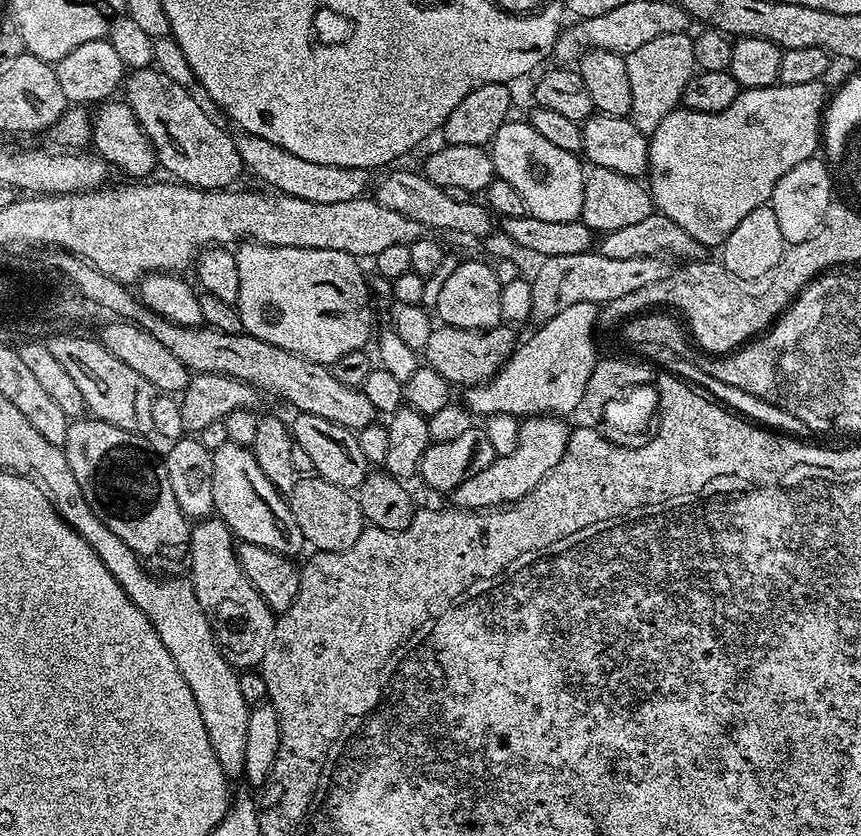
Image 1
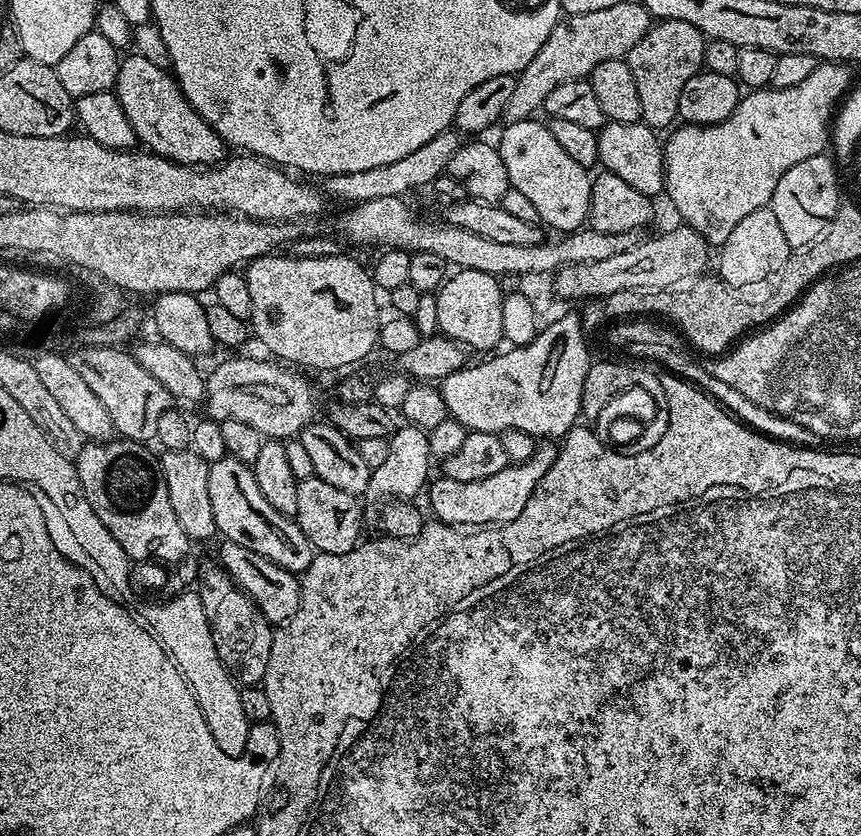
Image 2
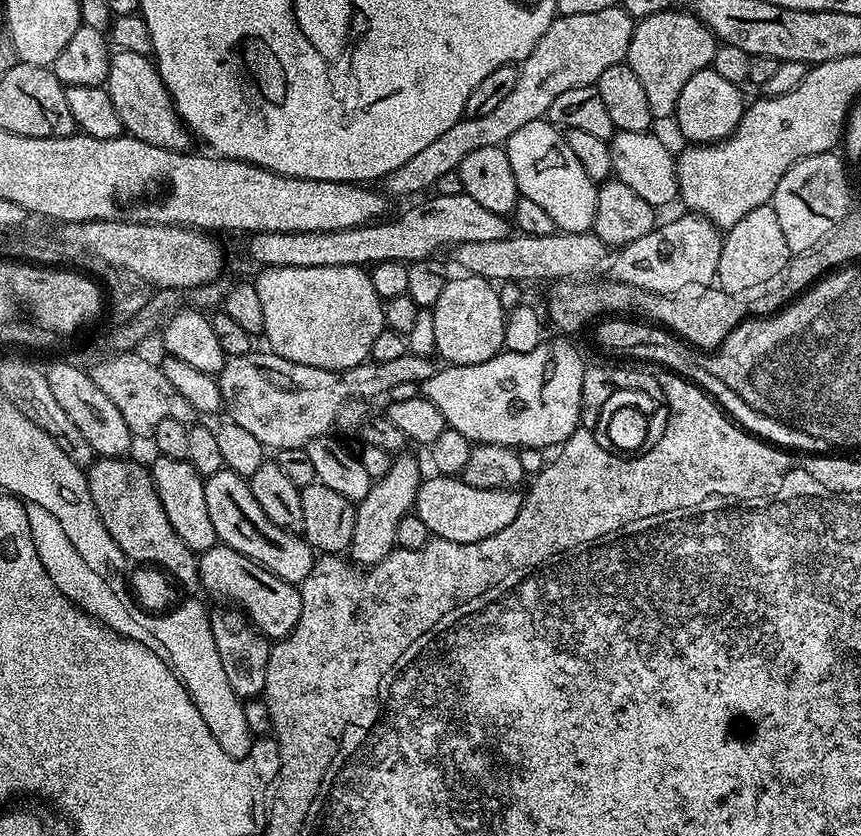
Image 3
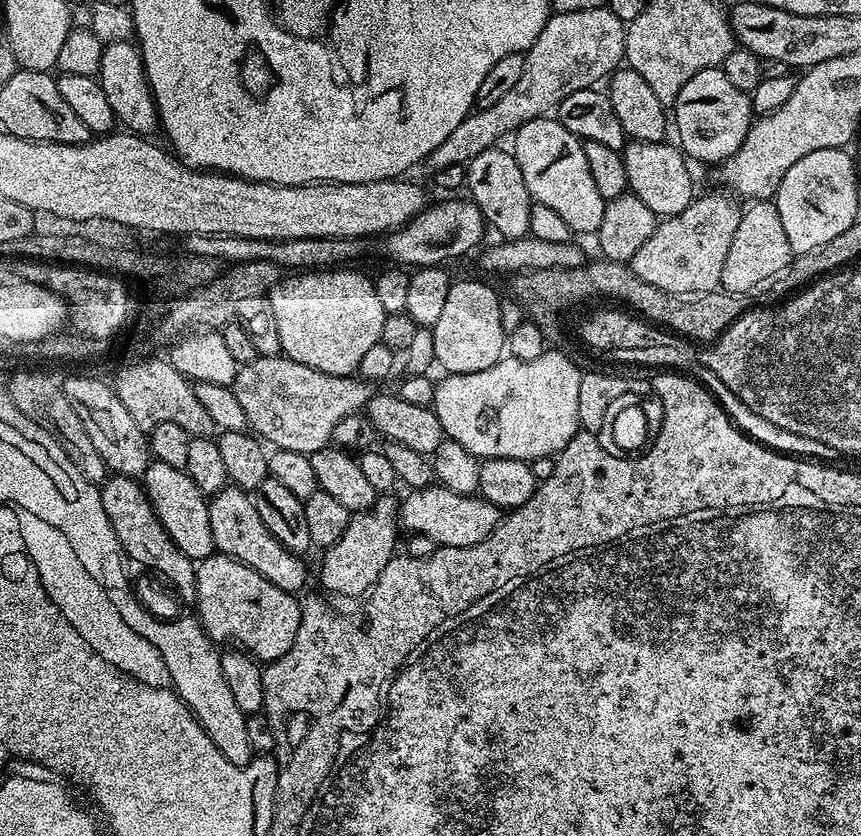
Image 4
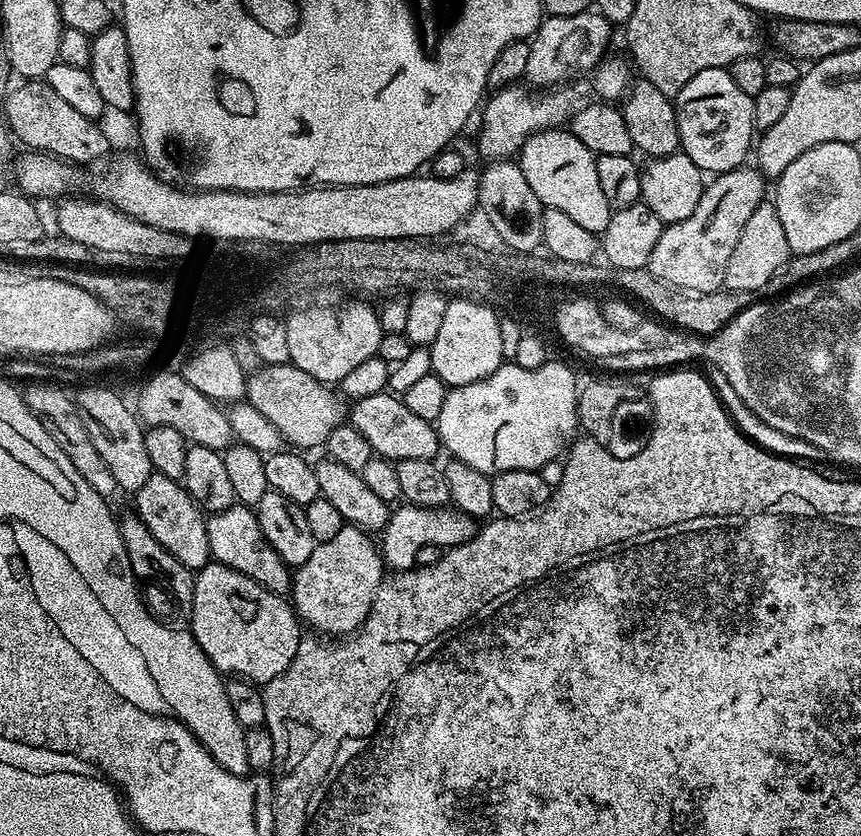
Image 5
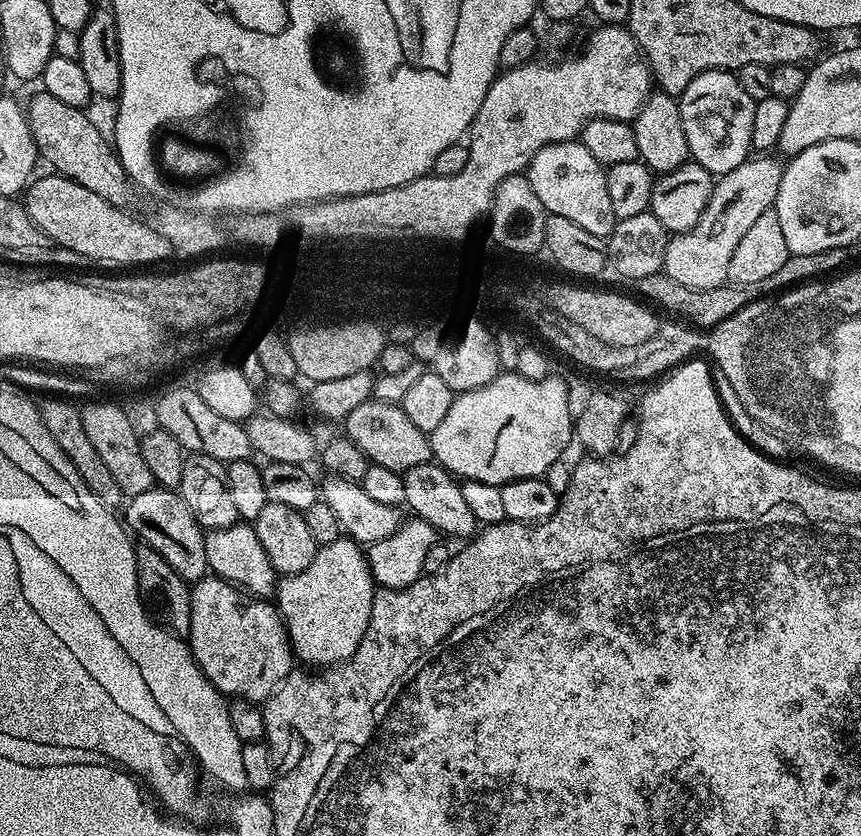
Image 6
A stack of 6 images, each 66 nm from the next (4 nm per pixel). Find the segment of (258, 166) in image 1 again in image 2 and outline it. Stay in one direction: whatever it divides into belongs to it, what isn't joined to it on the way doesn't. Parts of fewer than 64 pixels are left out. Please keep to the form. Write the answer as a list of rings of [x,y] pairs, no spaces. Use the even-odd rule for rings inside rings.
[[[449,130],[430,138],[426,146],[418,146],[414,154],[406,154],[406,158],[398,158],[398,162],[389,162],[386,166],[373,166],[371,170],[354,170],[350,174],[334,174],[323,177],[322,192],[325,197],[333,196],[336,200],[348,200],[349,205],[370,202],[374,198],[405,197],[406,192],[414,188],[435,185],[445,175],[450,158],[460,149],[462,136],[459,131]]]

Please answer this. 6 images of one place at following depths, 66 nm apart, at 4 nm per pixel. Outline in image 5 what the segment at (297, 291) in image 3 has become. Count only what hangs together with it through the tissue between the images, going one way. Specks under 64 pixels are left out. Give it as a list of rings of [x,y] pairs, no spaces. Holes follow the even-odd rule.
[[[352,300],[349,304],[341,306],[337,312],[314,312],[315,310],[293,311],[286,320],[286,343],[290,346],[290,363],[298,370],[306,370],[306,374],[310,374],[310,378],[318,378],[324,384],[329,386],[339,385],[342,378],[346,378],[346,374],[350,374],[350,370],[354,370],[354,366],[358,366],[362,362],[366,362],[366,358],[377,355],[380,351],[380,339],[384,337],[385,332],[380,329],[380,318],[375,307],[371,308],[368,304],[363,304],[360,300]]]

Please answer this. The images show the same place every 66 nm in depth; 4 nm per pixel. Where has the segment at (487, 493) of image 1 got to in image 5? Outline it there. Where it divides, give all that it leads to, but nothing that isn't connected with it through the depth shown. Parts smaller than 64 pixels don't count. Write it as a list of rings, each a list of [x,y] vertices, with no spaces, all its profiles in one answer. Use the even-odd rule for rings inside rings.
[[[401,503],[400,509],[393,511],[388,517],[388,524],[382,530],[382,555],[389,569],[404,572],[408,568],[417,567],[416,555],[422,546],[427,544],[455,546],[465,544],[478,531],[478,524],[473,517],[452,506],[442,508],[419,508],[416,504]]]

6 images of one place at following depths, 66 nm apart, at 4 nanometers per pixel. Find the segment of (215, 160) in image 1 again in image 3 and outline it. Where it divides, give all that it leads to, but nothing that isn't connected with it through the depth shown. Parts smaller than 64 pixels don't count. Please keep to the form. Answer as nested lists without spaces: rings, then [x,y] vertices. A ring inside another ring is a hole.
[[[119,50],[113,51],[111,57],[106,87],[110,102],[114,102],[121,129],[142,142],[150,142],[150,146],[173,148],[175,152],[185,151],[189,147],[190,133],[173,108],[172,96],[166,90],[155,63],[142,54]]]

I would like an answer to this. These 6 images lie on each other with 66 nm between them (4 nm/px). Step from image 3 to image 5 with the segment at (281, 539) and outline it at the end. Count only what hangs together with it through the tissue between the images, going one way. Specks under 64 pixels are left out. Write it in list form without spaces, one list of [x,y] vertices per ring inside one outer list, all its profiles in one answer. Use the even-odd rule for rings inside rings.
[[[233,502],[225,512],[211,513],[207,517],[207,521],[206,538],[210,542],[210,557],[215,563],[225,564],[254,578],[254,582],[266,586],[266,590],[279,596],[287,597],[291,593],[293,573],[290,571],[289,565],[284,564],[282,558],[278,558],[278,554],[270,546],[270,542],[266,542],[266,538],[262,534],[262,526],[258,522],[255,511],[249,505]]]

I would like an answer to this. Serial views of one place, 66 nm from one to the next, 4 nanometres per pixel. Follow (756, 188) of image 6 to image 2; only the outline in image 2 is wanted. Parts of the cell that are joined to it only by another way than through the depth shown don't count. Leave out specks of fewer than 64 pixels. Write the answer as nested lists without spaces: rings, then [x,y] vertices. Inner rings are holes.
[[[687,226],[672,228],[661,236],[641,239],[626,254],[614,254],[614,258],[602,258],[602,262],[578,262],[567,264],[554,273],[556,292],[564,300],[588,302],[593,298],[618,294],[618,290],[635,288],[665,288],[682,282],[682,278],[699,276],[708,264],[710,245],[702,234]]]

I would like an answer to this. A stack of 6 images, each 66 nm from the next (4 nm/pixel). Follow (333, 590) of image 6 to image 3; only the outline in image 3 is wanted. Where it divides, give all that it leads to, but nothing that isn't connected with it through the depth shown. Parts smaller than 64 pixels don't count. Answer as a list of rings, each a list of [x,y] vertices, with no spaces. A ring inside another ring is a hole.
[[[397,455],[388,473],[381,480],[375,481],[366,498],[362,498],[356,504],[350,556],[357,565],[371,566],[382,562],[382,558],[386,558],[391,554],[392,549],[397,547],[398,522],[413,511],[422,479],[419,462],[408,455]]]

